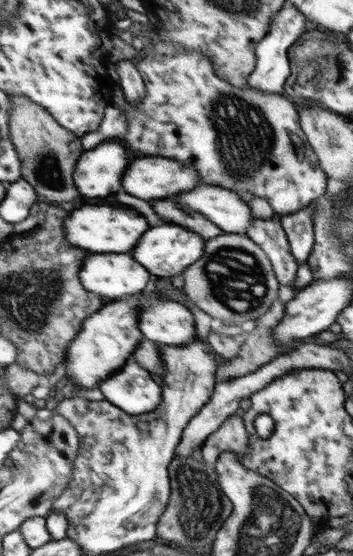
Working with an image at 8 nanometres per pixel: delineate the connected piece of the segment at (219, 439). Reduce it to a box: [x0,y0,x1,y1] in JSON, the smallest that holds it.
[202,414,248,466]

